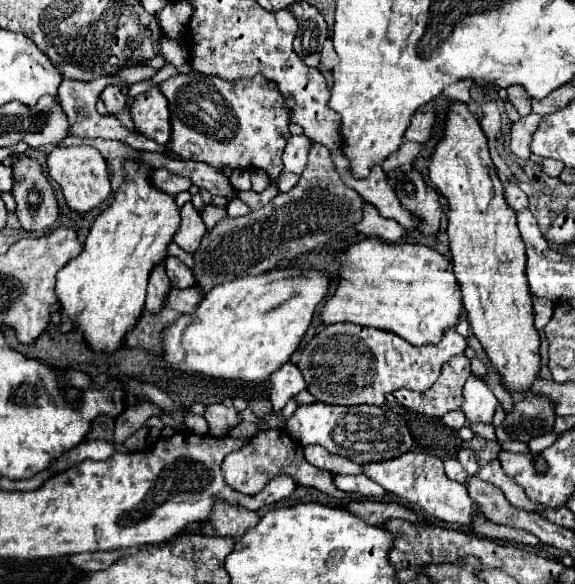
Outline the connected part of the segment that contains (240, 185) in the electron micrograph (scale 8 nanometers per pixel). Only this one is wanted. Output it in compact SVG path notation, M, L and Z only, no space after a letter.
M235 169L229 180L233 188L237 191L247 191L251 189L249 170L241 170L239 174L237 174L237 169Z

